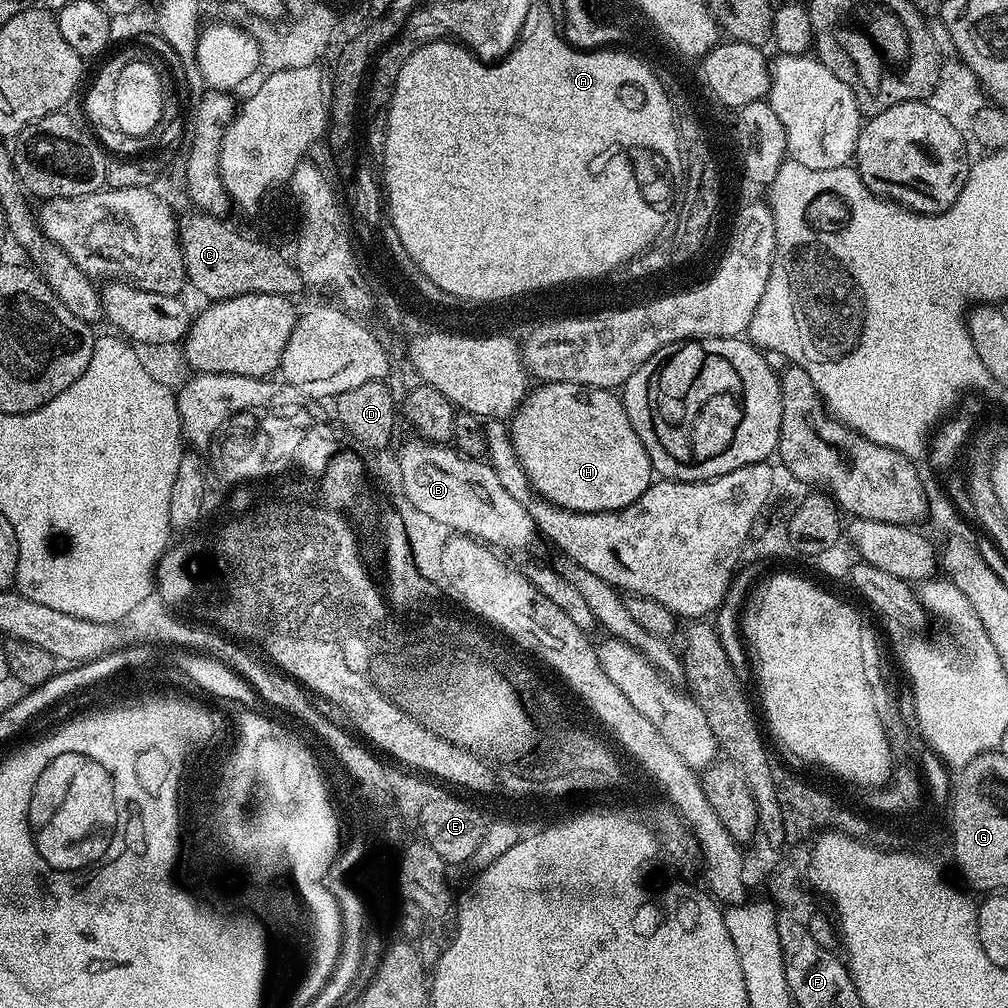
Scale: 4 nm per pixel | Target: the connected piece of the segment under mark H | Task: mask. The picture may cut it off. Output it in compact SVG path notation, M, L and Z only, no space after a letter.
M541 383L524 397L510 417L512 446L518 454L532 489L544 500L571 512L620 512L630 506L654 483L652 463L626 418L623 399L606 388L589 388L582 384Z

